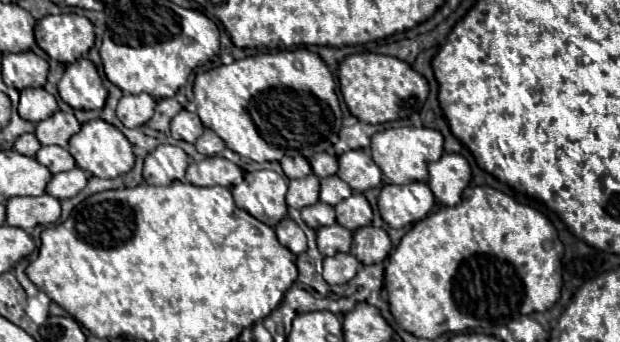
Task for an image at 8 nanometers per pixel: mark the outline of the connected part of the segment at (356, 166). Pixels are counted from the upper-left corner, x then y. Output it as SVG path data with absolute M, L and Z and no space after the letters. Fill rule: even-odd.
M349 150L341 154L337 176L343 178L343 182L347 182L355 192L377 188L383 182L379 166L371 160L371 156L365 150Z

